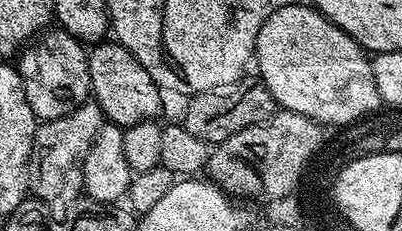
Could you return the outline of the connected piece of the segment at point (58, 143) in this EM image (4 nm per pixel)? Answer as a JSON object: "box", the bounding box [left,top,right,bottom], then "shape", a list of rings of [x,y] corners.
{"box":[28,99,106,215],"shape":[[[89,99],[62,119],[40,121],[36,127],[34,143],[28,160],[28,187],[31,196],[49,213],[64,215],[76,205],[84,193],[84,164],[94,135],[106,123],[104,112],[95,100]]]}

